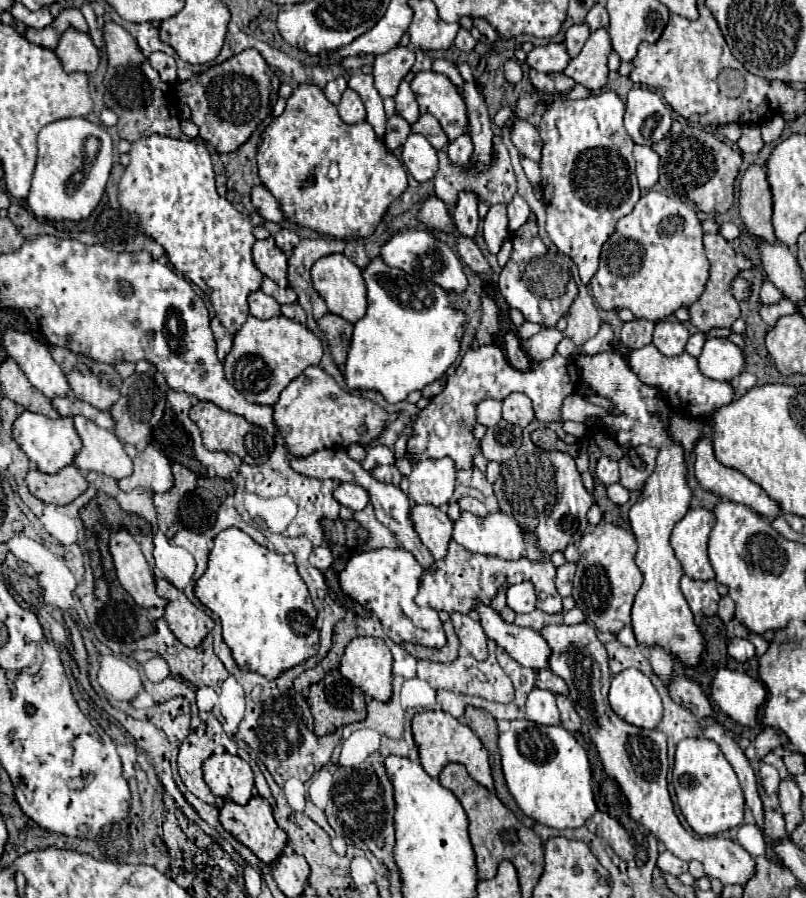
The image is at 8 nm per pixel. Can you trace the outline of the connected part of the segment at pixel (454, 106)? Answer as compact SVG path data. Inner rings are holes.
M433 70L419 72L411 82L411 90L417 96L421 112L433 114L449 140L463 134L463 126L467 126L465 102L447 76Z

